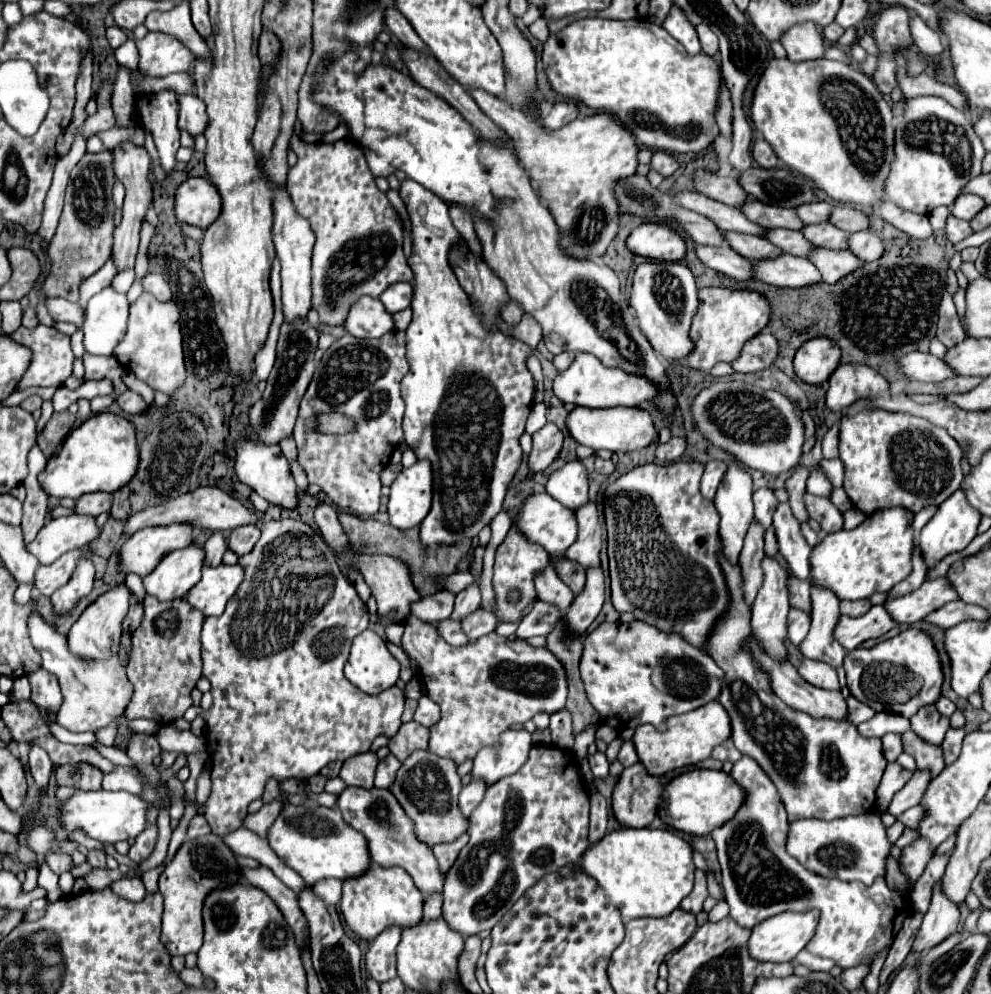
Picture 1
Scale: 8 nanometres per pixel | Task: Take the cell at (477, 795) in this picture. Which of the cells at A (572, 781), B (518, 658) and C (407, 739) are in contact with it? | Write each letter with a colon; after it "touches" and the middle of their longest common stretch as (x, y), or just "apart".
A: touches (480, 802)
B: apart
C: apart

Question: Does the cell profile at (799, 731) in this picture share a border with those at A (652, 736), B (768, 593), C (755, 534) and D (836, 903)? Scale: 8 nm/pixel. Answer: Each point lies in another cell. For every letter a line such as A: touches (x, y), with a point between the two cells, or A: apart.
A: touches (728, 715)
B: touches (750, 619)
C: touches (743, 584)
D: touches (771, 782)

